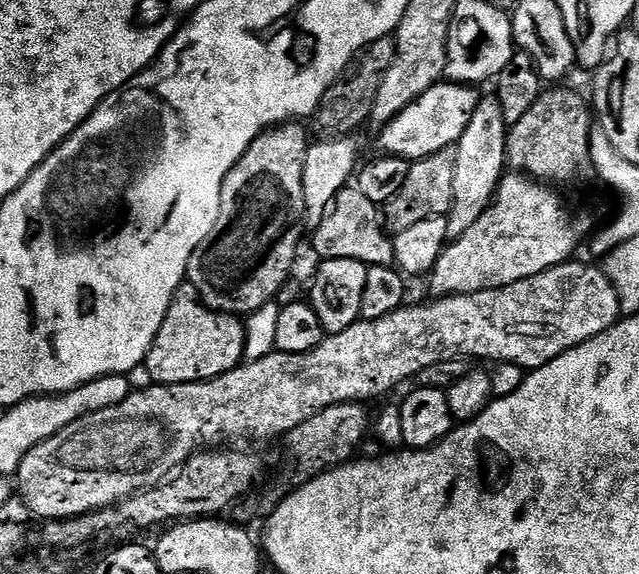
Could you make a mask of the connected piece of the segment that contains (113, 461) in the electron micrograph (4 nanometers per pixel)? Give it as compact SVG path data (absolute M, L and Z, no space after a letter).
M567 261L561 263L544 273L536 273L536 277L528 277L524 281L516 281L512 285L504 285L503 287L488 289L487 291L477 291L471 295L445 295L435 298L433 300L435 303L426 303L423 307L403 305L398 310L388 313L380 319L359 321L353 323L348 329L344 329L344 333L326 335L320 346L308 353L289 355L283 351L275 351L273 355L243 362L241 365L233 367L228 373L224 373L215 379L204 379L201 383L155 385L153 387L145 387L142 391L131 390L129 397L124 401L120 401L120 405L112 405L108 409L102 409L96 413L80 417L80 421L72 421L72 425L60 429L60 433L56 433L48 441L33 447L24 457L22 464L18 466L16 472L17 494L19 496L22 494L22 499L26 502L27 509L32 514L39 515L42 521L73 519L75 515L89 515L92 511L101 511L104 507L113 507L115 503L121 503L123 499L128 499L140 491L148 491L160 483L167 482L193 455L197 455L203 449L217 448L219 445L225 444L222 443L225 439L274 439L277 435L278 438L284 437L289 431L296 429L296 425L308 421L308 417L328 409L328 405L357 403L359 401L367 401L366 399L374 399L377 395L386 395L393 387L398 387L401 383L408 382L409 379L411 382L421 371L428 369L428 365L436 365L437 363L452 361L453 359L465 359L467 361L491 359L491 364L494 365L514 363L523 369L533 369L548 365L548 361L560 357L568 349L579 347L584 341L588 341L592 337L596 337L600 333L607 331L610 327L613 327L615 323L619 322L620 316L623 314L616 289L612 285L612 281L608 281L605 270L601 266L591 265L589 262L586 262L587 264L574 262Z

